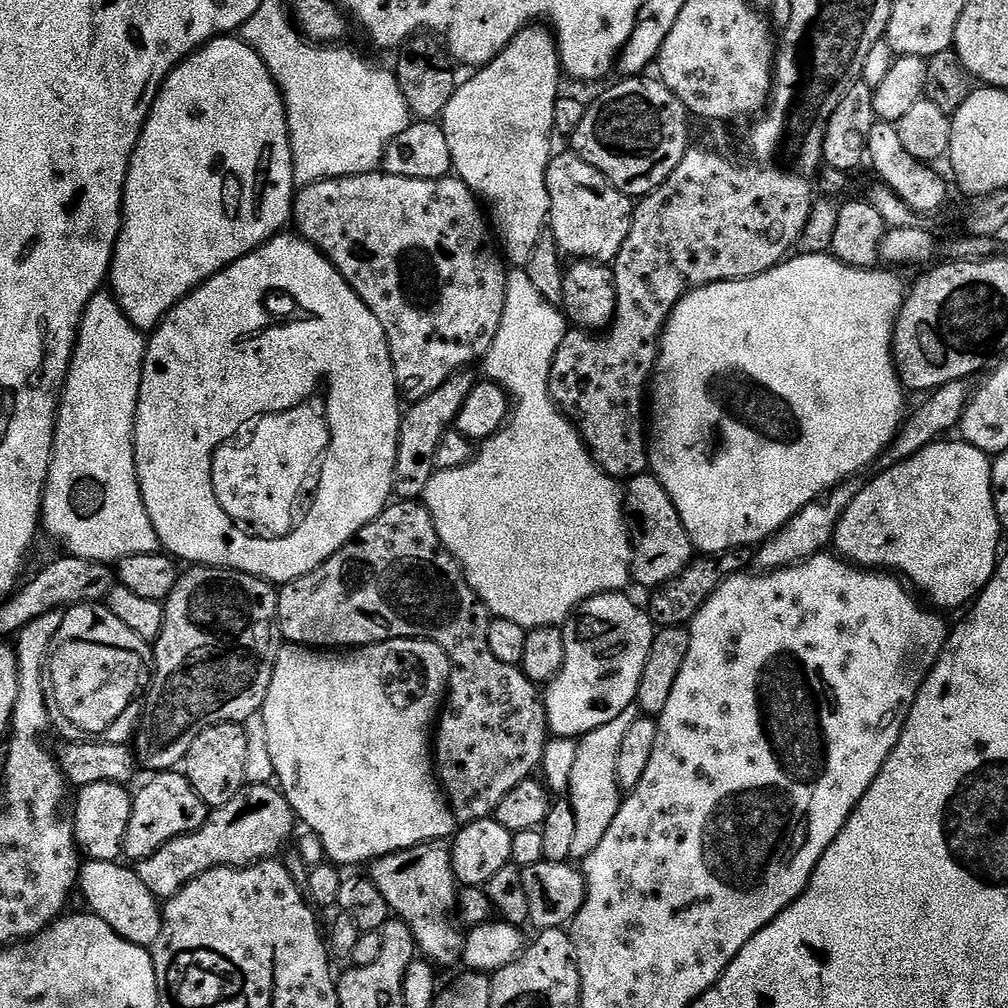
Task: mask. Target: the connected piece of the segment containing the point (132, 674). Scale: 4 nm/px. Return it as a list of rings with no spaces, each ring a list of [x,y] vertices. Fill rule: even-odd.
[[[107,603],[77,604],[67,609],[62,630],[54,634],[54,642],[48,651],[48,663],[44,665],[44,697],[51,727],[55,731],[57,728],[68,742],[128,744],[138,731],[138,720],[135,715],[124,715],[137,711],[137,701],[135,704],[132,699],[147,689],[153,667],[154,652],[149,641],[138,638],[134,630],[129,630],[122,621],[114,618]]]

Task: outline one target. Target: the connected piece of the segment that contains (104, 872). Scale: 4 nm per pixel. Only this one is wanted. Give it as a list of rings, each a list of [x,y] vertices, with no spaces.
[[[88,860],[81,865],[78,888],[96,915],[124,941],[151,949],[161,933],[163,913],[150,890],[138,878],[135,869],[111,860]]]

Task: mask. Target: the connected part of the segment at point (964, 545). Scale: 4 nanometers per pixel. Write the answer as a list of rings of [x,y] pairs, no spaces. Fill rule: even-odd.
[[[944,438],[939,442],[927,444],[918,454],[914,454],[908,460],[903,460],[902,463],[890,470],[876,474],[869,484],[865,483],[854,498],[854,502],[850,502],[850,506],[846,506],[831,543],[835,555],[839,556],[841,560],[846,560],[865,570],[887,570],[889,573],[899,574],[913,589],[921,588],[926,595],[932,596],[930,604],[936,610],[960,607],[963,609],[965,606],[971,605],[980,595],[981,590],[990,582],[990,578],[996,574],[998,557],[1002,552],[1000,549],[1002,529],[998,522],[998,514],[994,510],[994,494],[992,493],[992,460],[982,450],[965,444],[959,439],[956,439],[957,441],[952,439]]]

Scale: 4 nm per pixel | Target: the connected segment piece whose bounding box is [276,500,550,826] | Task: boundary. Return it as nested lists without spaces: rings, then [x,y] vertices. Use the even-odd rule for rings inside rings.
[[[401,500],[389,503],[388,507],[374,518],[338,554],[334,554],[318,570],[298,578],[294,582],[283,585],[276,597],[276,623],[280,626],[280,635],[289,644],[302,644],[306,648],[317,650],[351,650],[364,648],[367,644],[381,644],[387,640],[429,640],[448,655],[448,661],[452,663],[452,678],[448,682],[446,703],[438,717],[438,727],[434,732],[434,767],[440,781],[441,789],[447,799],[448,807],[451,808],[457,825],[463,826],[470,822],[478,822],[495,817],[498,806],[510,790],[514,790],[523,780],[529,779],[539,769],[542,762],[542,754],[546,750],[550,739],[548,731],[548,715],[544,709],[544,698],[541,689],[533,684],[526,674],[520,671],[514,664],[503,664],[494,658],[494,650],[490,650],[490,638],[488,626],[490,613],[488,607],[476,597],[476,591],[468,585],[468,579],[464,577],[464,571],[460,569],[460,563],[453,556],[446,555],[444,544],[440,541],[438,530],[432,521],[430,510],[423,502],[415,500]]]

